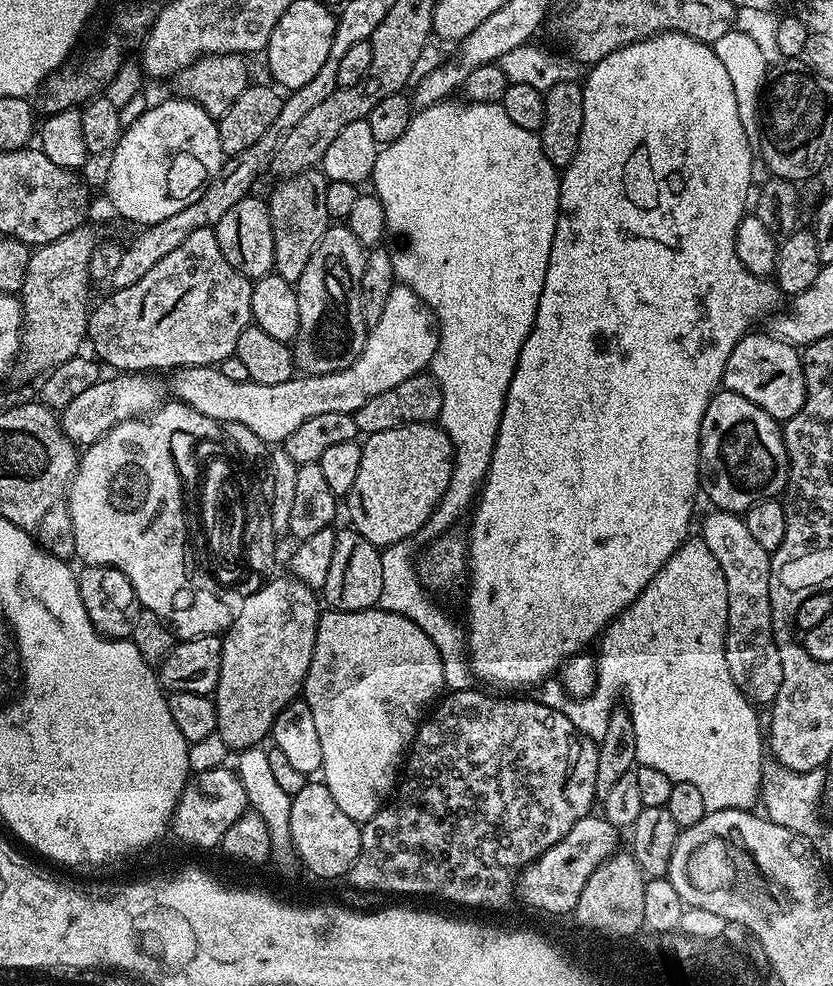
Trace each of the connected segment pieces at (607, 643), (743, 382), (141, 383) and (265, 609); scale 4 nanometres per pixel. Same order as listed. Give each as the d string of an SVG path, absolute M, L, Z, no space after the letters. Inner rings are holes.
M689 538L685 540L673 556L654 574L654 578L642 590L640 597L626 609L621 612L607 628L604 629L599 637L600 656L595 657L596 662L596 685L594 690L588 696L577 696L570 698L568 693L560 687L560 681L556 678L549 678L539 685L538 699L545 708L558 710L584 736L589 736L591 740L599 741L606 734L606 722L610 718L613 708L617 707L620 695L623 694L628 699L626 711L632 718L634 726L634 746L636 747L636 759L643 767L662 770L666 778L670 778L673 784L678 782L690 782L702 793L702 802L706 802L706 813L717 812L718 810L752 810L757 807L760 800L760 779L764 773L766 763L766 740L762 735L762 720L756 717L757 709L753 707L749 699L740 692L735 682L731 680L730 670L727 669L726 658L724 657L724 640L727 634L727 592L726 578L723 577L722 570L718 562L715 561L714 555L711 554L707 546L704 545L700 538Z
M749 331L736 343L734 350L730 350L730 358L724 367L723 387L734 394L742 394L742 398L750 398L754 406L766 410L766 414L770 414L770 418L778 422L794 418L794 414L802 410L802 402L806 398L806 378L801 353L797 345L787 344L767 331L764 331L765 333L756 331Z
M119 373L112 376L112 378L103 377L94 386L85 389L84 393L78 394L68 406L63 408L60 416L60 425L66 436L77 447L88 447L122 421L141 419L151 415L167 399L167 385L165 383L163 385L158 379L154 378L155 375L149 373Z
M285 574L281 580L269 579L269 584L252 592L240 604L232 625L222 636L222 670L218 674L216 701L216 732L226 742L229 750L254 748L272 731L274 718L291 700L301 695L304 679L310 670L310 658L314 654L316 631L322 611L321 601L313 589Z

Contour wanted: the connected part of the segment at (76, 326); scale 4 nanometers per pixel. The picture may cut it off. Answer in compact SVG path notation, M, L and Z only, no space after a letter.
M81 226L70 230L70 234L62 234L49 244L41 244L32 252L30 262L26 266L26 282L22 282L18 299L20 311L24 314L24 326L20 333L20 351L14 364L14 372L22 379L28 380L31 376L48 374L62 362L81 355L88 335L88 284L90 285L90 260L96 249L98 237L89 226Z

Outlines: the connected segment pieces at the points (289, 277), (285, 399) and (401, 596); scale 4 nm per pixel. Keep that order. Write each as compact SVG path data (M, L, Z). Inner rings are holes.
M320 170L299 172L296 176L281 179L272 196L267 197L270 226L274 230L274 272L294 286L298 278L302 278L306 262L310 262L310 254L314 254L322 234L326 234L330 226L326 214L328 181Z
M397 283L390 290L390 298L386 298L382 318L368 329L362 354L342 370L317 376L296 374L286 382L262 386L250 379L234 382L234 378L226 378L219 367L203 364L175 369L171 373L170 392L179 403L202 414L209 422L217 420L221 425L242 422L242 426L254 430L265 444L280 446L302 422L318 414L354 414L362 410L370 398L398 386L398 382L406 382L406 378L421 375L431 365L439 341L436 317L414 290Z
M415 539L403 540L390 548L381 551L380 561L382 562L382 594L380 595L379 607L385 612L402 614L402 618L408 618L434 642L435 649L442 658L442 674L444 675L445 689L461 692L473 687L474 677L472 669L468 663L466 653L466 636L460 628L431 600L429 589L424 587L420 580L416 556ZM416 556L416 557L415 557ZM412 559L414 559L412 561ZM429 596L429 597L428 597Z

